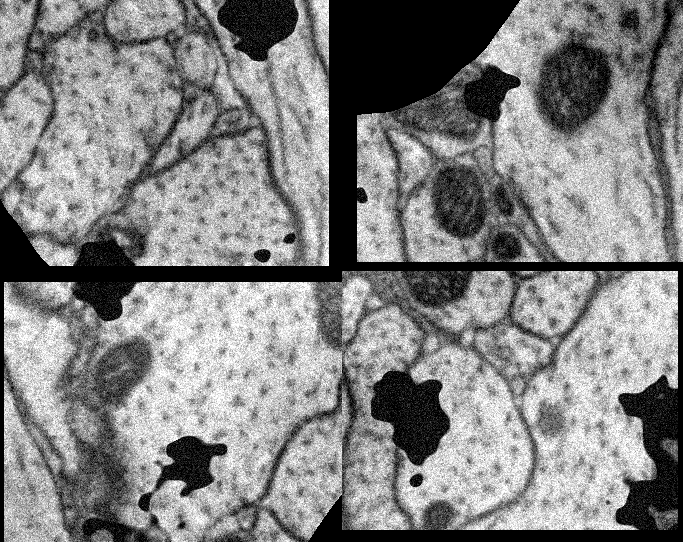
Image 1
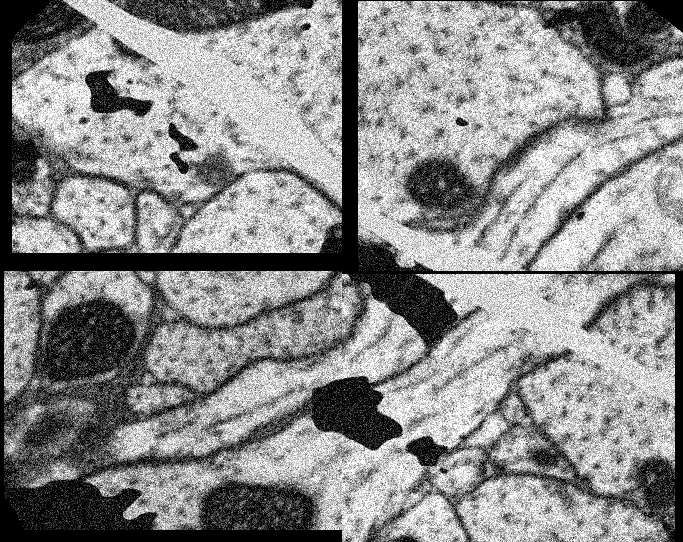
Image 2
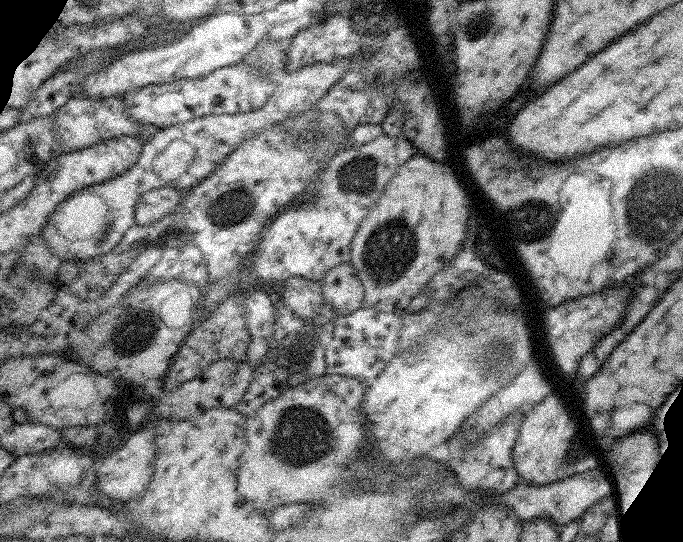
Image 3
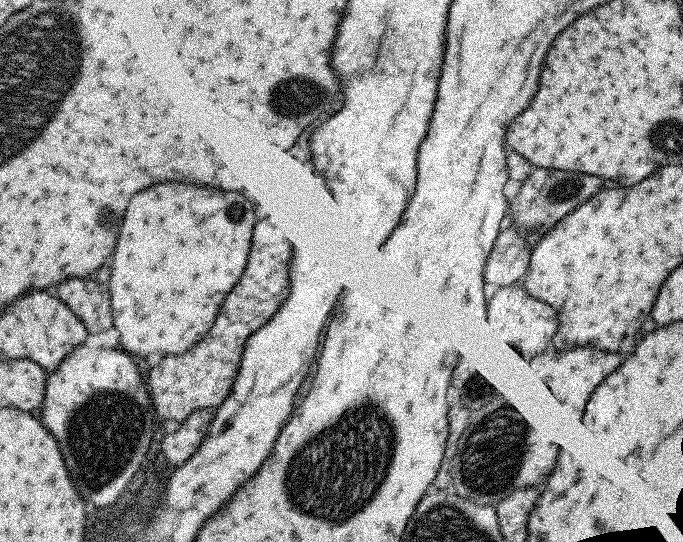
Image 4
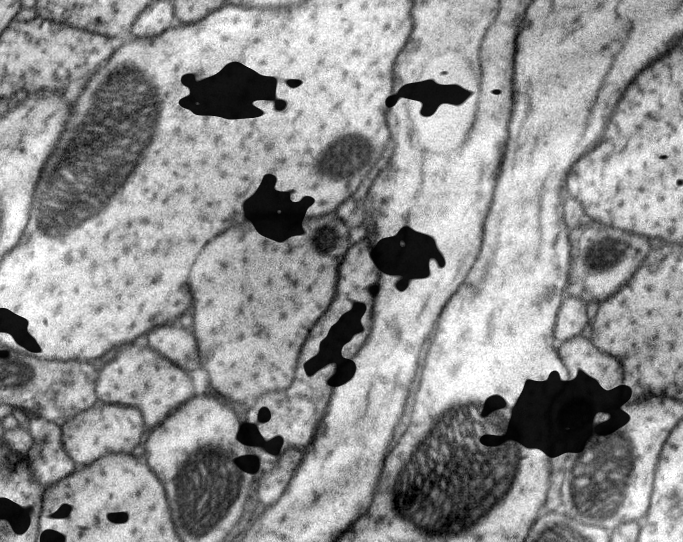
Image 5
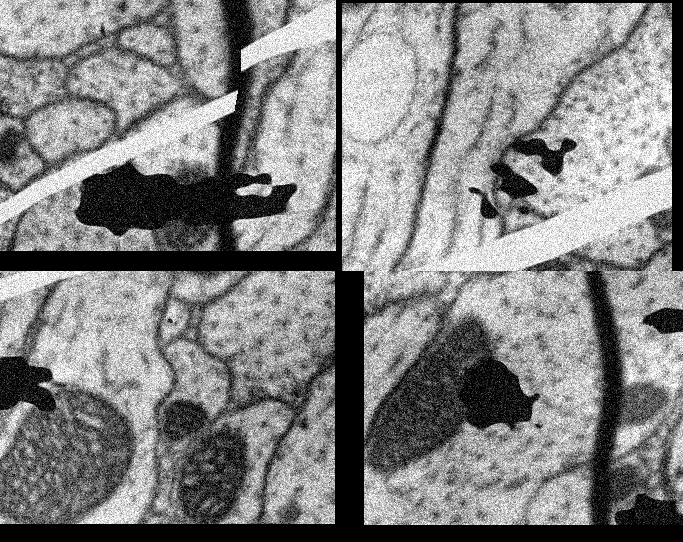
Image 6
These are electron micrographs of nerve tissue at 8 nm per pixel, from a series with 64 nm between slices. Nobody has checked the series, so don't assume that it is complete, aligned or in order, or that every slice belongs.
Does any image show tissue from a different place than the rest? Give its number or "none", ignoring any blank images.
3

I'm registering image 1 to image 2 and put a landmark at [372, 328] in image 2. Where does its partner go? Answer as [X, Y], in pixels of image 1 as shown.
[34, 302]

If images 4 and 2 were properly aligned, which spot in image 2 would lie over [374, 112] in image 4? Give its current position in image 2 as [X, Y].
[477, 241]

